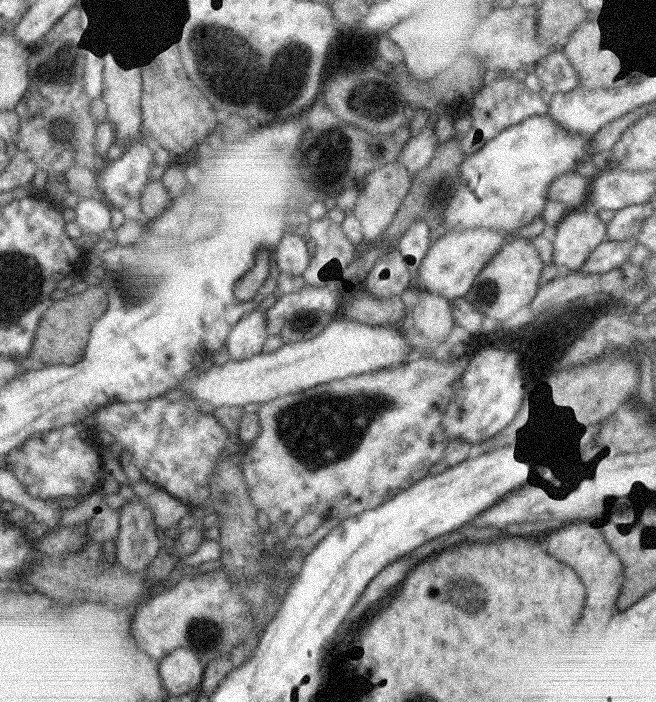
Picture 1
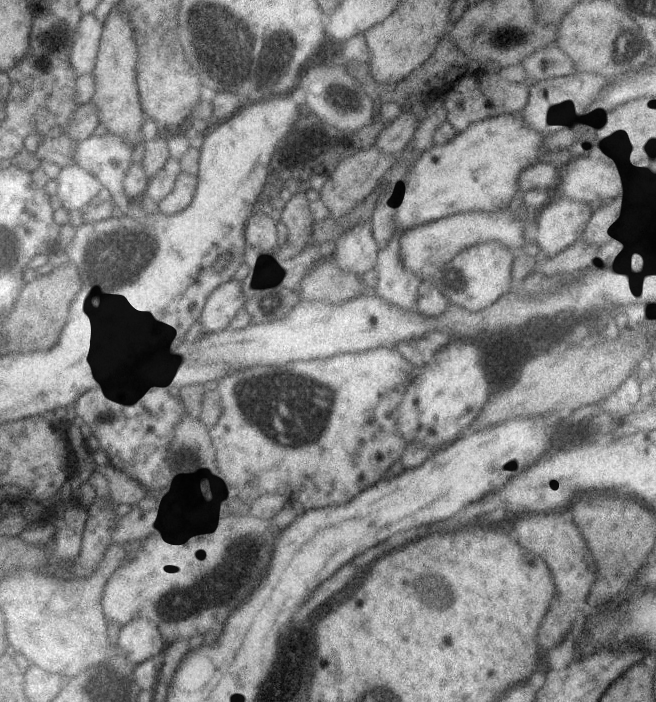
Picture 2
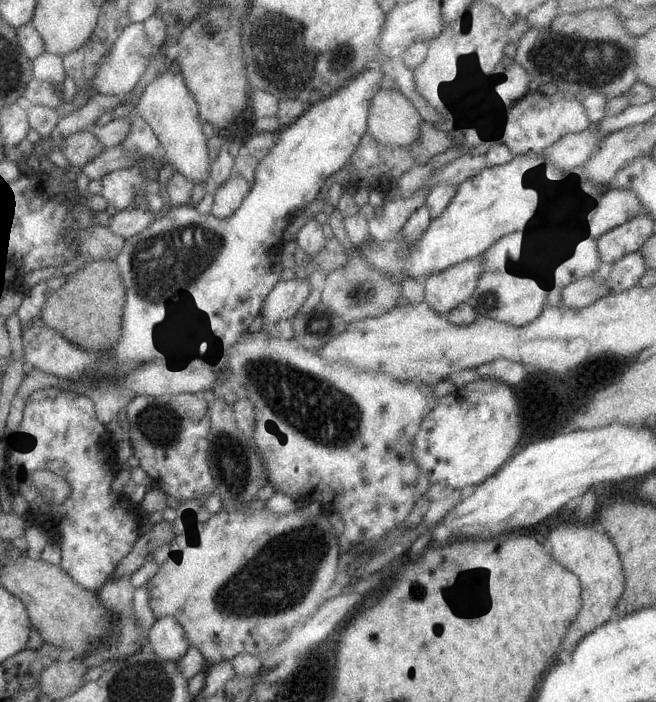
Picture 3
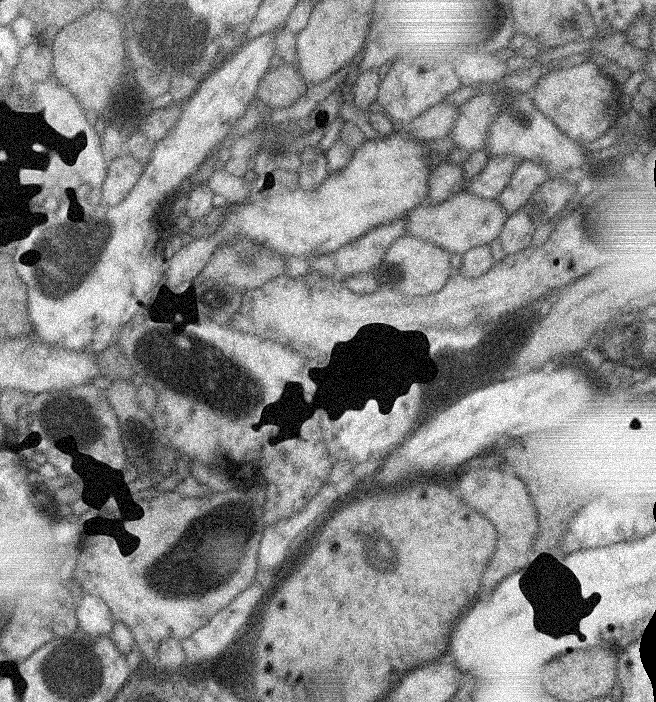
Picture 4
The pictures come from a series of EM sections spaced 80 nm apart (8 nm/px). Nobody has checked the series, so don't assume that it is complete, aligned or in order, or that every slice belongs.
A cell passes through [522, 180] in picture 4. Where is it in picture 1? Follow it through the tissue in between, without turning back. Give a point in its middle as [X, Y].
[578, 233]

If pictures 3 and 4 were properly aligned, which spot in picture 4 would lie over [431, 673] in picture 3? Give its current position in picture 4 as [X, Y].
[357, 633]

